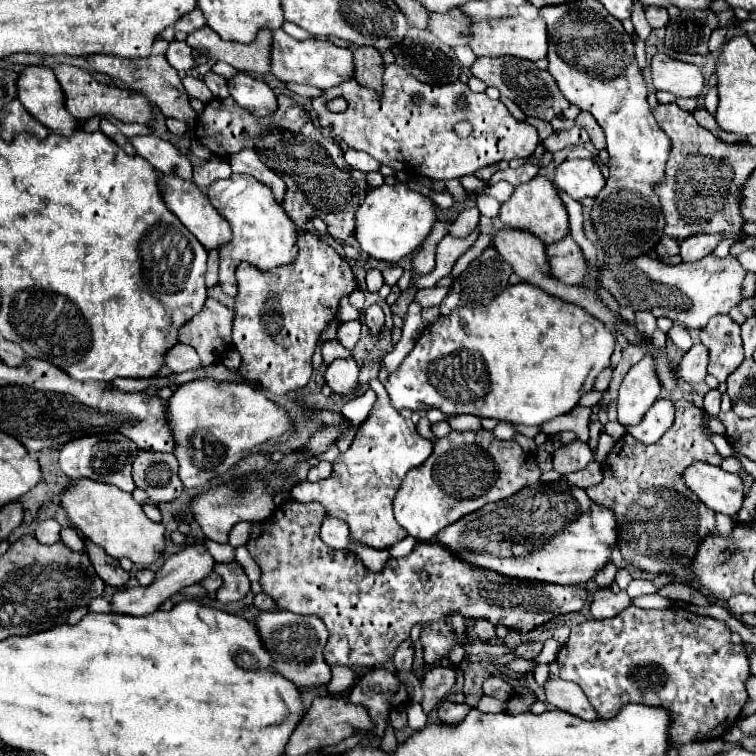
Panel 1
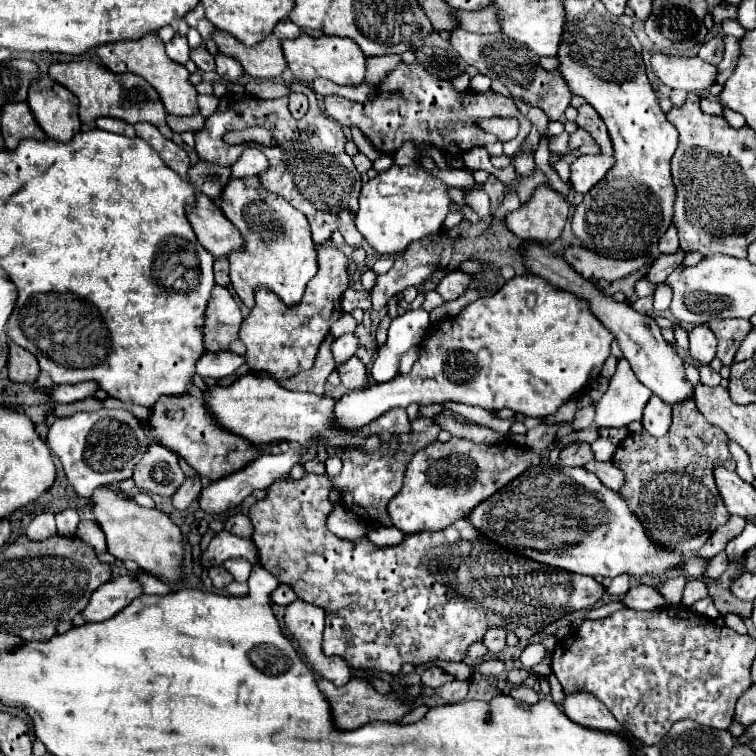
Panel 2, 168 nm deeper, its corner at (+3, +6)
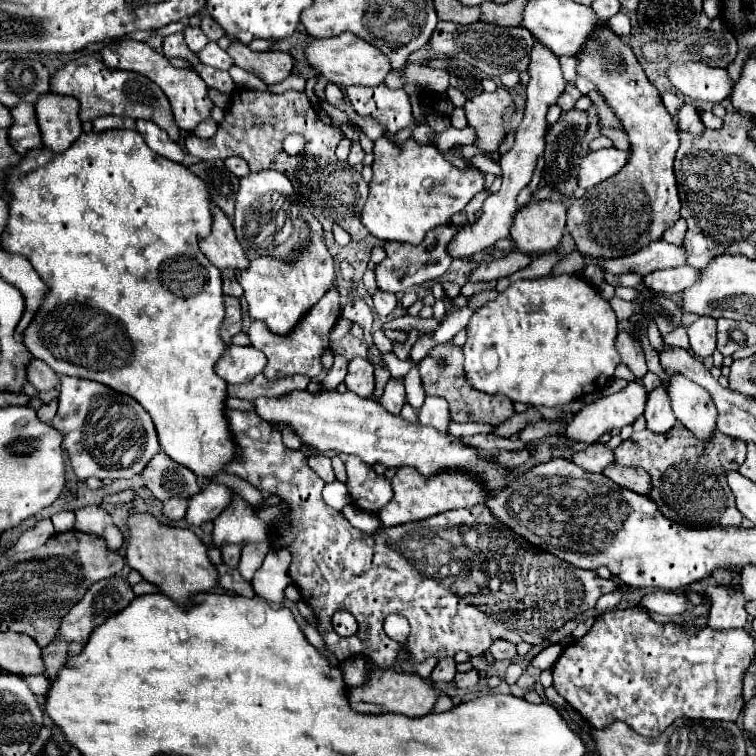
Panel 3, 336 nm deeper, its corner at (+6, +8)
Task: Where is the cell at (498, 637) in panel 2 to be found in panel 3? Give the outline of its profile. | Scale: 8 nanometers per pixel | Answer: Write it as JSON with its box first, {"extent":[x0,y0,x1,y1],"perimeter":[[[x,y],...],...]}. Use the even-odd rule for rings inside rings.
{"extent":[490,641,518,661],"perimeter":[[[496,641],[492,643],[490,647],[490,653],[496,661],[506,661],[506,659],[514,659],[518,653],[516,653],[516,645],[508,643],[508,641]]]}

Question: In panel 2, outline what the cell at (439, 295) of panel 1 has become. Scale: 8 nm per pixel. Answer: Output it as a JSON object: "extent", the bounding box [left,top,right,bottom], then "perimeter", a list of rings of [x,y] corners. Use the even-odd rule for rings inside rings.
{"extent":[437,271,471,301],"perimeter":[[[449,271],[437,285],[437,293],[445,299],[445,301],[451,301],[451,299],[457,299],[465,287],[469,285],[471,277],[461,273],[461,271]]]}

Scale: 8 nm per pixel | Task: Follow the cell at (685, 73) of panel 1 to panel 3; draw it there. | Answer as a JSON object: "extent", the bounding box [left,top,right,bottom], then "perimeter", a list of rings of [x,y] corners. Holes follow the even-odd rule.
{"extent":[668,63,734,103],"perimeter":[[[672,63],[668,79],[688,99],[722,103],[730,97],[734,81],[726,69],[714,69],[704,63]]]}

